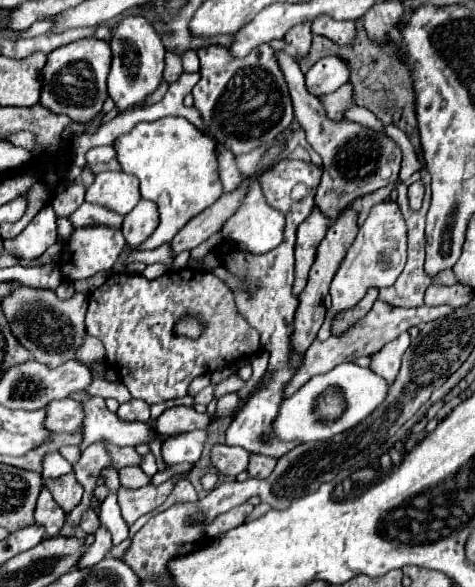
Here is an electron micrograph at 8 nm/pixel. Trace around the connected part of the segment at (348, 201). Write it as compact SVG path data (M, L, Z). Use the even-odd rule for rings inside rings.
M284 51L278 53L278 63L280 63L284 79L290 87L294 115L296 115L298 123L302 125L302 129L306 131L308 143L322 157L324 173L322 173L322 181L316 191L316 205L330 221L336 221L338 215L346 207L350 207L358 197L364 197L368 193L378 191L380 187L396 183L400 163L402 163L402 151L382 131L374 131L374 129L368 129L360 123L352 123L346 119L342 119L342 121L330 119L326 115L326 109L322 107L322 103L306 91L304 73L300 71L298 63ZM368 137L370 137L370 141L368 141Z

